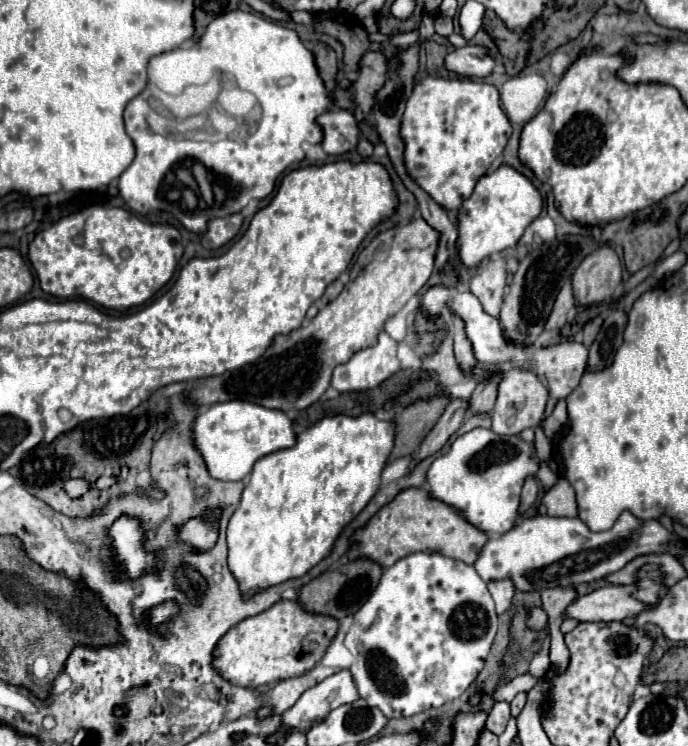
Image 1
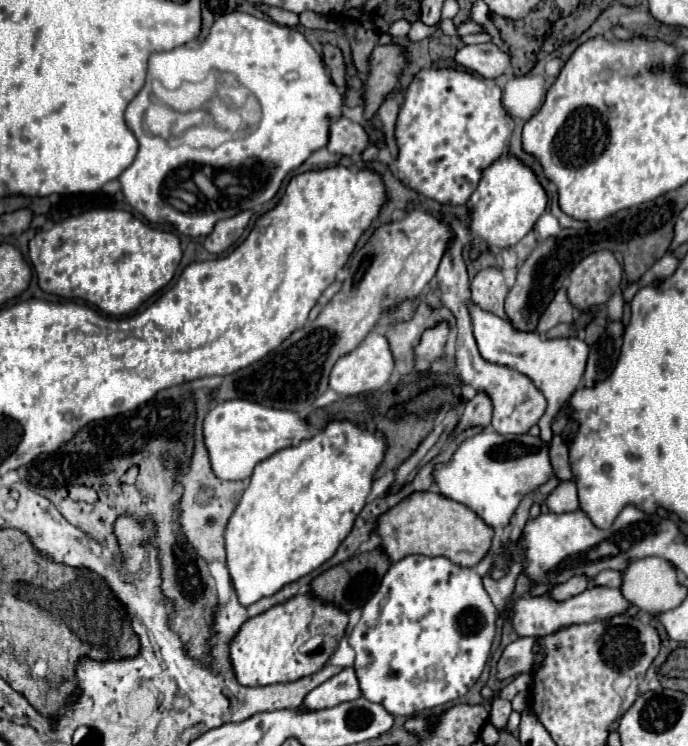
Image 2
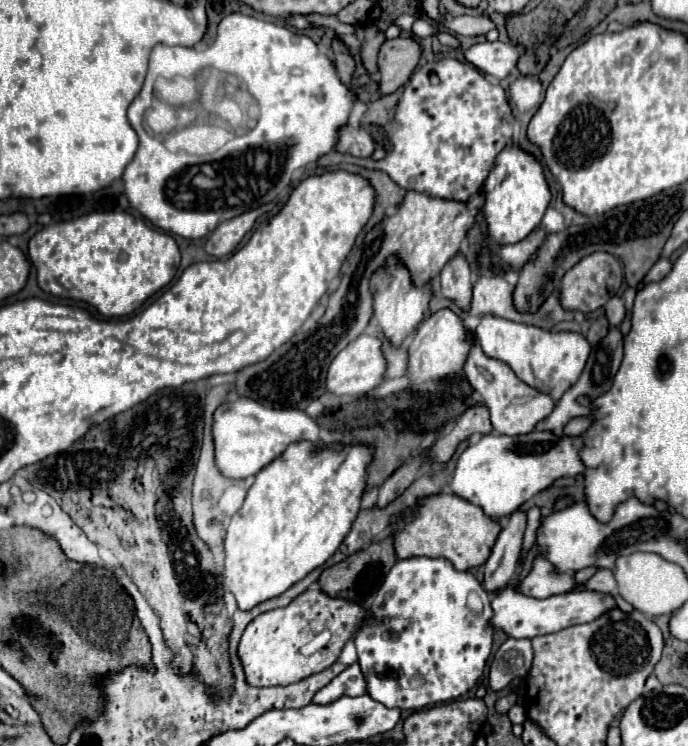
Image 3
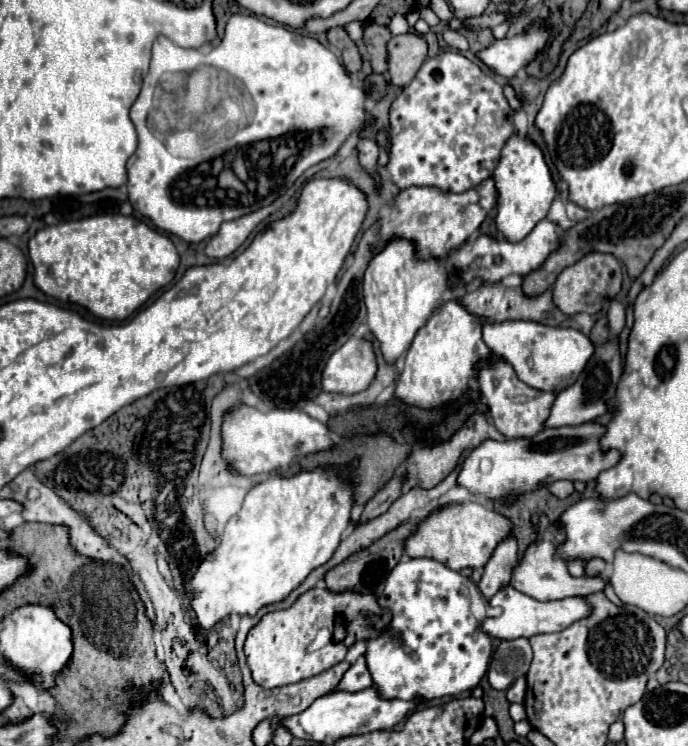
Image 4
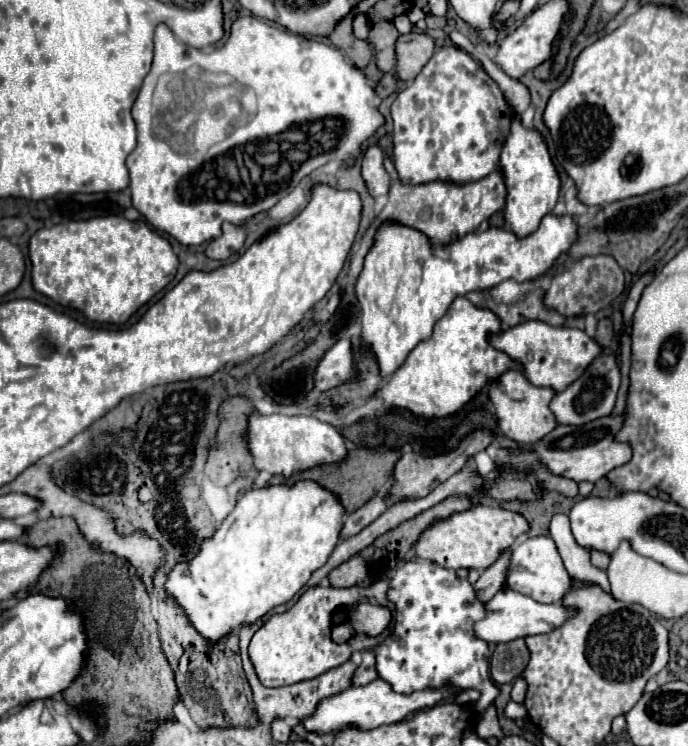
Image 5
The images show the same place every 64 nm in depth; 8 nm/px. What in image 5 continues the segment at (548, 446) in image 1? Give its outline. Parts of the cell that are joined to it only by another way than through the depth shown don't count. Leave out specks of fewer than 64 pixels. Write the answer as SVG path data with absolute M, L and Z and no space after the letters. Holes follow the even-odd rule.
M524 322L514 328L508 328L502 334L492 336L490 344L506 352L512 360L520 362L524 366L524 376L534 386L550 386L556 392L564 390L568 384L580 378L588 364L592 364L592 360L596 360L596 356L602 354L598 342L590 338L584 330L554 328L544 322Z

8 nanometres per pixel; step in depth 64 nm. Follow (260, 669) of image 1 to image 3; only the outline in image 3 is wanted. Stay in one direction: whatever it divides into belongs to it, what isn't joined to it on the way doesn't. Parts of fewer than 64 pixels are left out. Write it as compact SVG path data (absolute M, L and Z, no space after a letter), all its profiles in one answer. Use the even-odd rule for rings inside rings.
M310 588L302 592L298 598L294 598L286 608L270 610L260 616L256 616L244 630L238 654L246 672L246 680L252 686L288 686L294 682L300 682L312 674L318 674L326 668L330 668L338 656L342 654L342 648L350 638L356 636L356 628L368 620L368 608L362 604L356 604L352 600L340 600L332 598L320 588ZM328 628L332 632L332 638L328 646L320 652L314 652L310 656L304 656L300 648L310 642L318 632Z

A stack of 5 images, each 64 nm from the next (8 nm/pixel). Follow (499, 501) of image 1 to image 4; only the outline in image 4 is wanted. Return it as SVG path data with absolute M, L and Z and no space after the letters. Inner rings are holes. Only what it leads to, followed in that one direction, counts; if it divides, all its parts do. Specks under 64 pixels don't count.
M586 422L578 426L564 426L564 428L548 428L536 434L530 440L514 438L506 442L486 440L478 448L474 448L458 476L458 484L466 488L474 496L484 496L490 500L500 500L508 496L516 496L518 492L530 492L540 486L540 482L554 482L554 480L582 480L590 482L596 476L620 462L620 452L614 448L604 450L600 448L600 440L604 438L606 424L600 422ZM482 458L492 460L490 472L480 472L478 462Z

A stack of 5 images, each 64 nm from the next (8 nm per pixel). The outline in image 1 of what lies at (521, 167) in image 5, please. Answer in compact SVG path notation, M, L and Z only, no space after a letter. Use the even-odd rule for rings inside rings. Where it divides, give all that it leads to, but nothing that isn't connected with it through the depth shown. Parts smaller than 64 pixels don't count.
M502 164L494 172L484 174L472 196L462 204L460 208L460 238L458 238L458 254L464 266L476 266L482 262L482 258L502 252L506 248L512 248L518 244L526 228L536 220L542 212L542 194L532 184L530 178L526 178L516 168Z

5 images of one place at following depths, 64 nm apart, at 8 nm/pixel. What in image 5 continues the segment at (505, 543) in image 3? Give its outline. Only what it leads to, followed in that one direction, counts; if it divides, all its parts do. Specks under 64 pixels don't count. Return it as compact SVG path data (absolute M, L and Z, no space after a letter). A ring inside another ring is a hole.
M506 550L490 568L486 568L482 572L482 576L478 578L478 582L474 584L474 592L476 598L486 604L502 586L504 586L504 576L506 576L506 568L508 568L508 558L510 558L510 550Z

